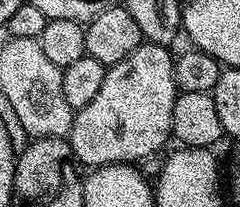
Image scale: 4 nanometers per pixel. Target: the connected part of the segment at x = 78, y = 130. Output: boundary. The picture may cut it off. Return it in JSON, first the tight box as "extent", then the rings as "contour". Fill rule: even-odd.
{"extent":[66,42,177,168],"contour":[[[144,42],[137,50],[130,52],[126,60],[107,67],[104,71],[102,88],[98,88],[94,100],[90,100],[86,108],[73,113],[72,126],[66,135],[73,159],[88,166],[87,168],[95,168],[109,166],[115,162],[140,164],[143,158],[158,153],[172,138],[172,116],[177,93],[173,51],[167,46]]]}

